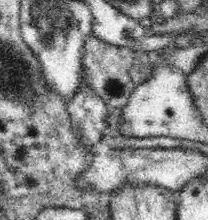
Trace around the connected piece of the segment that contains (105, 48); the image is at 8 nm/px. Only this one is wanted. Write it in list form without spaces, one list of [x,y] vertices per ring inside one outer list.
[[[92,32],[86,40],[85,47],[82,50],[84,67],[88,67],[88,76],[91,76],[92,87],[103,95],[107,110],[113,108],[124,108],[128,99],[137,84],[133,81],[130,72],[135,59],[135,51],[119,45],[110,44],[102,41],[96,33]]]

